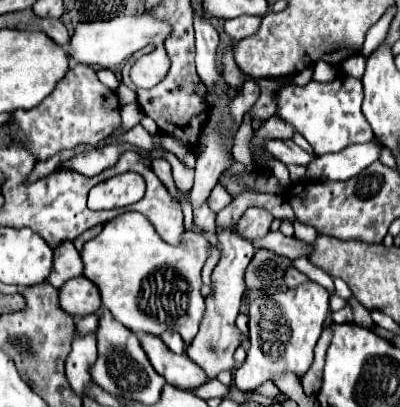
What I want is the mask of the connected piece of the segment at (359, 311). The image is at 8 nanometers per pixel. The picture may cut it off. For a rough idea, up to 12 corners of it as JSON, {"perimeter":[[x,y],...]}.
{"perimeter":[[353,296],[347,300],[352,307],[354,323],[365,328],[373,326],[371,311]]}

